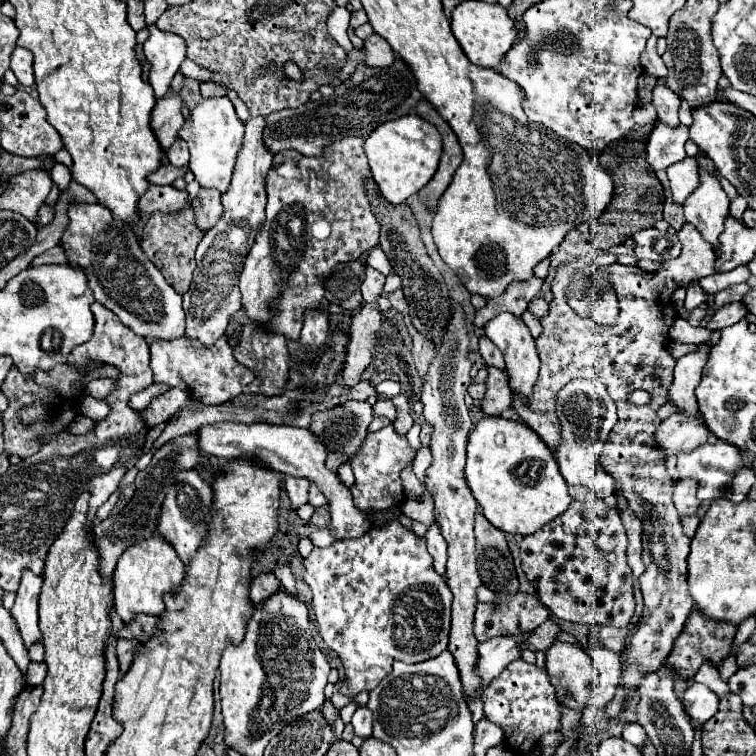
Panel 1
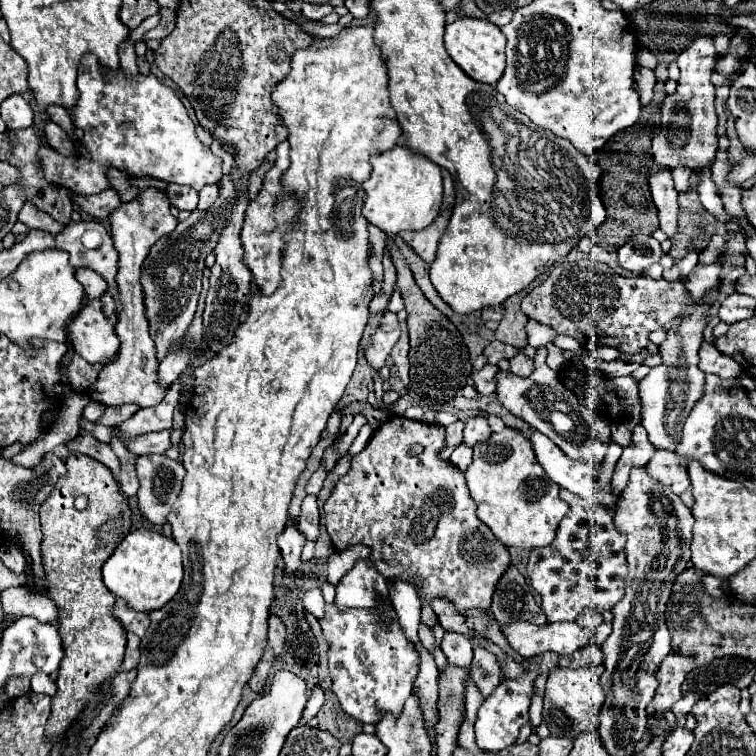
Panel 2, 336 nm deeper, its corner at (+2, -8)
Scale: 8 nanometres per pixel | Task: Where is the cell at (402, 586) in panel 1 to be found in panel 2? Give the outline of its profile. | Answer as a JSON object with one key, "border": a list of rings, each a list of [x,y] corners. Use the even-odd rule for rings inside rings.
{"border":[[[333,603],[325,605],[325,609],[327,609],[327,613],[325,613],[325,619],[321,619],[321,627],[323,627],[323,635],[331,647],[329,649],[329,671],[331,671],[331,679],[333,679],[331,689],[335,693],[335,697],[339,699],[343,711],[361,723],[373,723],[373,725],[377,725],[385,713],[391,713],[393,717],[397,717],[403,711],[403,705],[413,691],[419,655],[413,649],[413,645],[405,639],[401,627],[399,627],[395,609],[391,605],[381,605],[381,611],[393,613],[391,629],[381,623],[377,609],[375,611],[349,609],[349,613],[341,613],[339,609],[335,609]]]}

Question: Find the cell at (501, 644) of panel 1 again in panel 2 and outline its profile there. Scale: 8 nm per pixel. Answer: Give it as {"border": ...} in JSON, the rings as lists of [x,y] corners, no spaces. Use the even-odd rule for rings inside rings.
{"border":[[[513,623],[501,629],[509,645],[521,655],[531,657],[545,651],[571,655],[577,649],[593,645],[593,633],[577,623]]]}

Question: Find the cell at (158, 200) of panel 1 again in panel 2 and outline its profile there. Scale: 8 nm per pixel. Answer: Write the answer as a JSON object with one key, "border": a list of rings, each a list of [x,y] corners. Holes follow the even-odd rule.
{"border":[[[113,189],[93,195],[93,197],[85,197],[85,195],[77,195],[77,193],[69,191],[69,197],[73,203],[79,205],[81,211],[85,211],[87,215],[91,215],[95,219],[105,219],[113,209],[117,209],[117,205],[121,205],[119,195]]]}

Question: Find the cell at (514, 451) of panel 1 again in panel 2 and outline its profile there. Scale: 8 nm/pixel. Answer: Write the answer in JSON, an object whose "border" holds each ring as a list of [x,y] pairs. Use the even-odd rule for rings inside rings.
{"border":[[[505,427],[499,433],[491,433],[491,437],[483,443],[477,443],[473,447],[473,463],[465,471],[467,477],[467,489],[473,501],[477,503],[477,517],[493,531],[493,535],[503,541],[507,547],[545,547],[555,539],[555,531],[559,527],[559,521],[569,511],[567,503],[559,499],[559,485],[549,481],[545,477],[545,471],[541,463],[535,457],[535,451],[531,447],[531,441],[523,437],[517,429]]]}

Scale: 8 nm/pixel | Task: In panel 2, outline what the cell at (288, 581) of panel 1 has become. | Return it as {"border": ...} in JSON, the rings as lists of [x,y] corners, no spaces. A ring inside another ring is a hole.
{"border":[[[321,687],[313,689],[313,693],[311,693],[311,697],[309,697],[309,701],[307,701],[305,709],[303,709],[303,717],[301,717],[299,725],[307,725],[307,723],[309,723],[309,719],[313,719],[313,717],[319,713],[319,709],[321,709],[323,701],[325,701],[325,697],[323,697]]]}

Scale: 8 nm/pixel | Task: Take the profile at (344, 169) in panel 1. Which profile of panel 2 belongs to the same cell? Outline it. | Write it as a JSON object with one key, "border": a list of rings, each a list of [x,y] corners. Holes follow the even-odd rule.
{"border":[[[287,141],[277,145],[275,165],[267,171],[265,181],[253,203],[249,203],[245,211],[245,223],[241,229],[241,241],[245,249],[245,265],[251,269],[259,289],[265,295],[271,295],[281,283],[281,247],[285,245],[285,237],[293,227],[295,215],[299,213],[299,201],[295,197],[281,197],[281,175],[289,167],[289,149]]]}

